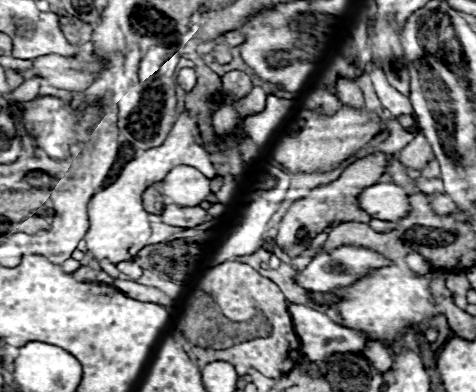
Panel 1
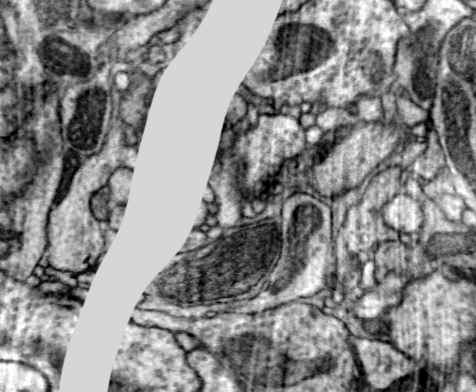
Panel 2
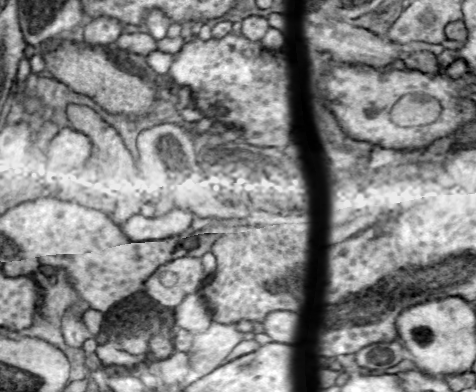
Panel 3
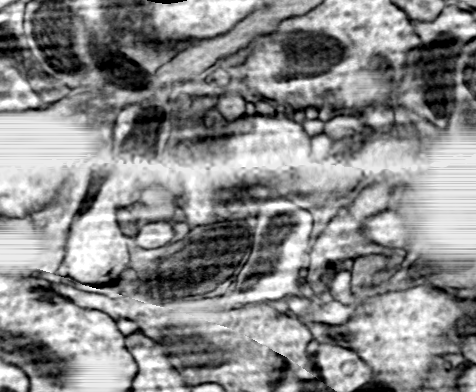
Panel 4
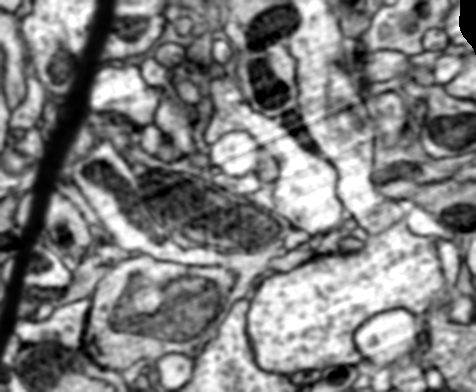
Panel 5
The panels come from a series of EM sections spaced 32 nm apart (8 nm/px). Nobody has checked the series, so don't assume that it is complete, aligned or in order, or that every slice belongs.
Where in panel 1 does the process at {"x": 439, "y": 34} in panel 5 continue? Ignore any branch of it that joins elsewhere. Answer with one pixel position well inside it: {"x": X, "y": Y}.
{"x": 0, "y": 45}

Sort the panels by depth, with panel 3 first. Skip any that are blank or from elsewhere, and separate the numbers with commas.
3, 4, 2, 1, 5

